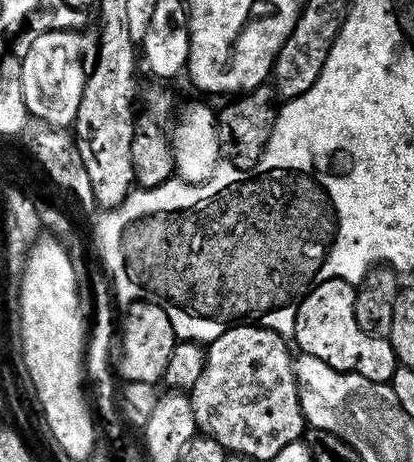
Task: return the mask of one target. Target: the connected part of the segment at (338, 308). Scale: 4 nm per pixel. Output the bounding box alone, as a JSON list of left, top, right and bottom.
[291,279,398,384]

